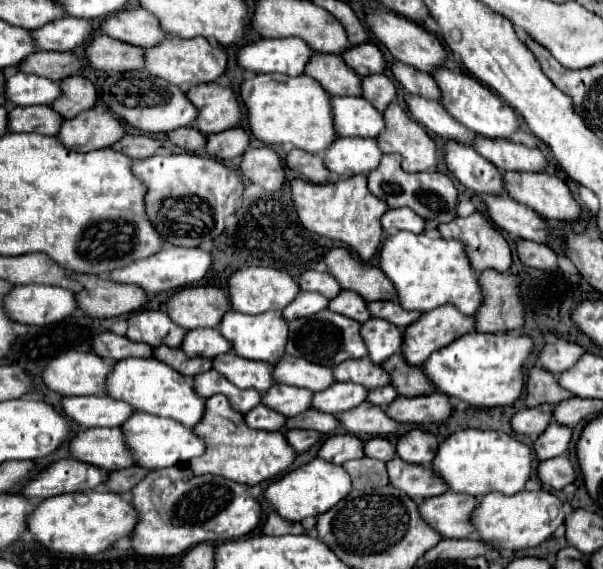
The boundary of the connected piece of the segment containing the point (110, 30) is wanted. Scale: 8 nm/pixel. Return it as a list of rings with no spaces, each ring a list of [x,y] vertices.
[[[126,8],[122,14],[114,14],[114,18],[104,18],[100,22],[100,30],[114,40],[140,48],[156,46],[166,36],[158,20],[144,8]]]

